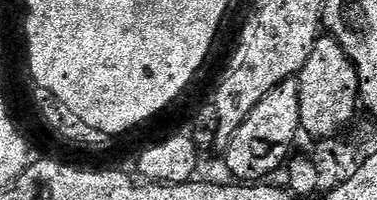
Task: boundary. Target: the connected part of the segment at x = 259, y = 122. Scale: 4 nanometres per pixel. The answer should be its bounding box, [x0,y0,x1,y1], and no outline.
[224,79,300,183]

